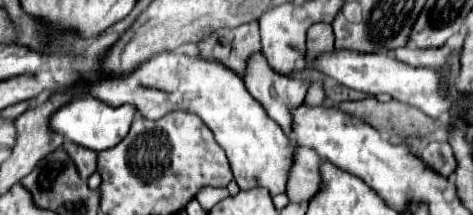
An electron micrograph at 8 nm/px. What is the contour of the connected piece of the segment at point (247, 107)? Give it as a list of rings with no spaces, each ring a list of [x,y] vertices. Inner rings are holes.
[[[162,52],[156,54],[156,58],[152,56],[150,60],[142,62],[132,74],[100,74],[100,80],[94,80],[90,90],[90,96],[100,98],[112,106],[132,104],[144,118],[150,120],[162,118],[170,112],[196,114],[212,130],[216,142],[226,150],[234,180],[240,190],[264,186],[272,196],[286,192],[288,170],[292,168],[296,146],[282,132],[282,128],[272,118],[268,118],[262,104],[250,96],[242,78],[222,64],[188,54]]]

